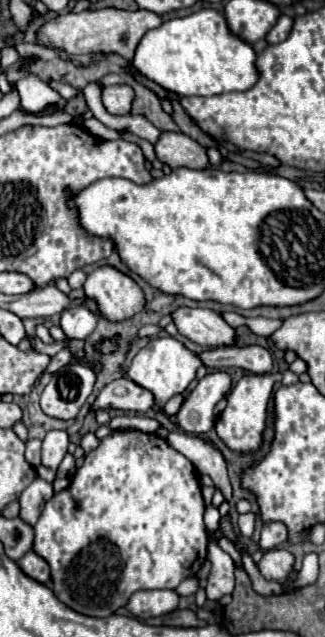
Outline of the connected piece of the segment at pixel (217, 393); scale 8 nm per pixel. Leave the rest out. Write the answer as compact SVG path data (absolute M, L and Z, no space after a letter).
M209 372L195 390L185 398L179 412L171 418L181 430L193 434L211 434L215 424L213 408L219 400L227 396L231 390L231 374L229 372Z

